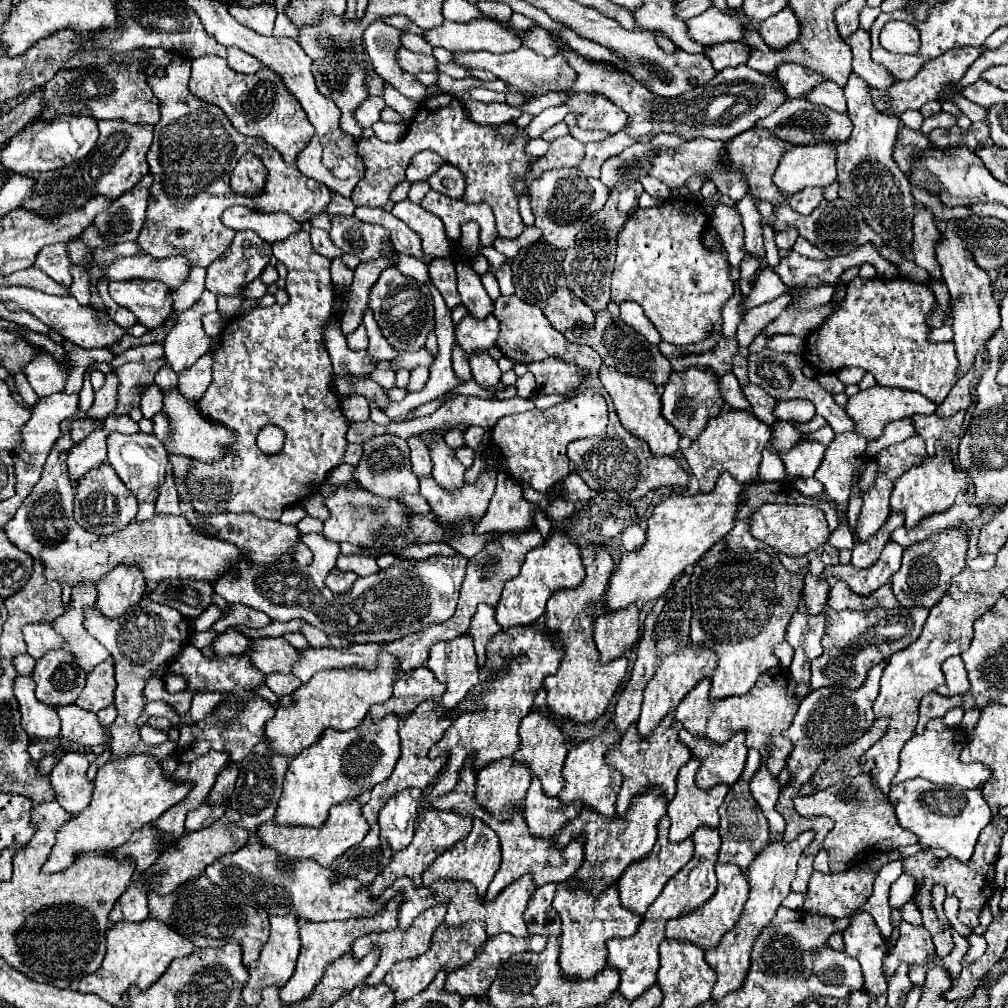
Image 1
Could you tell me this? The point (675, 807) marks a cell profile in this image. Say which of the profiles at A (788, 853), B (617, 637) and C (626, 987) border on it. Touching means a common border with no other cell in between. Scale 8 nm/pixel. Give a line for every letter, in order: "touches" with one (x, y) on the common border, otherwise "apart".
A: apart
B: apart
C: touches (704, 826)

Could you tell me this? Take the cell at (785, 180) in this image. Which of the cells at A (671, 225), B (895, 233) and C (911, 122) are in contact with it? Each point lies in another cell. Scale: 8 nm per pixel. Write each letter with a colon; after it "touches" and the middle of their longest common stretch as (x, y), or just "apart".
A: apart
B: touches (835, 161)
C: apart

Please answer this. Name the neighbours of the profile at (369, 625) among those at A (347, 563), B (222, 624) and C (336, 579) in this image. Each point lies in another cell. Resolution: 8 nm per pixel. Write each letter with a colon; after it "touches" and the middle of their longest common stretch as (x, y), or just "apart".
A: touches (369, 575)
B: touches (253, 608)
C: touches (326, 578)

